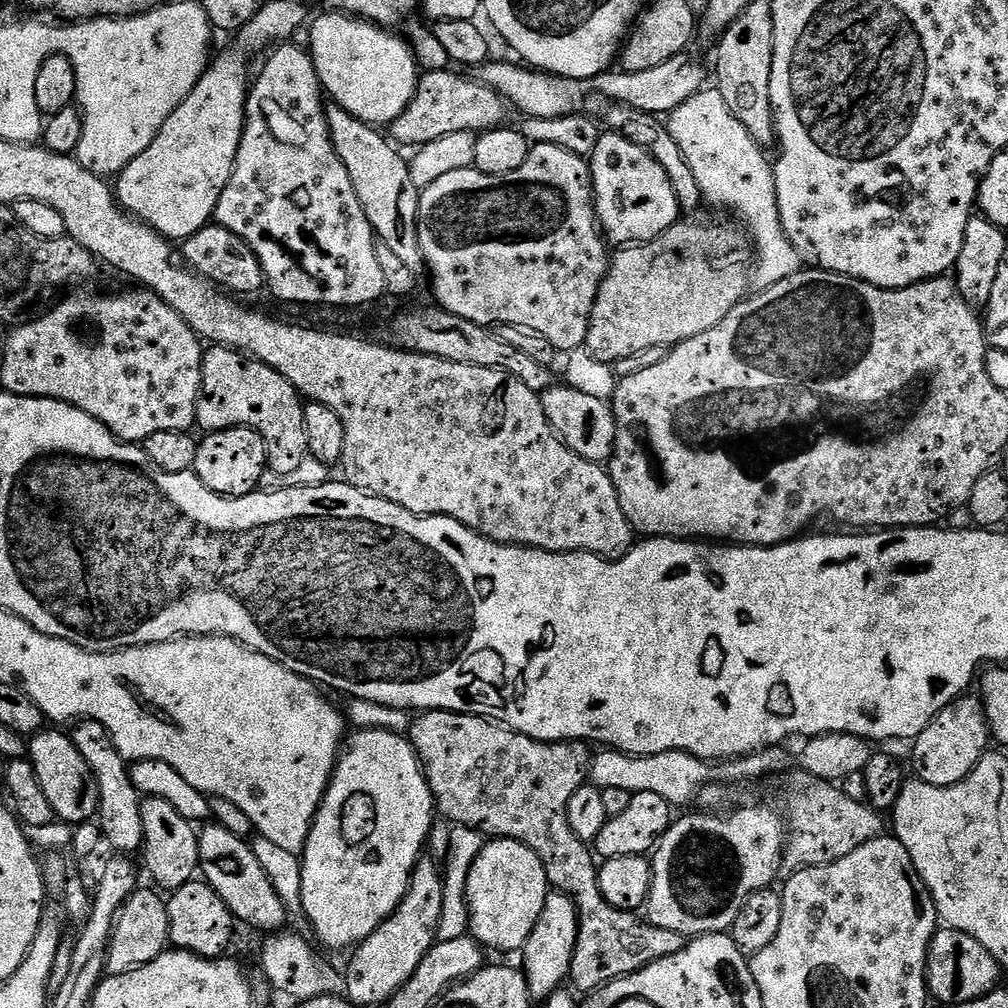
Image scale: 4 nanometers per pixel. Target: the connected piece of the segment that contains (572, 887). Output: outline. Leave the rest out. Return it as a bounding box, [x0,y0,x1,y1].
[406,710,686,994]

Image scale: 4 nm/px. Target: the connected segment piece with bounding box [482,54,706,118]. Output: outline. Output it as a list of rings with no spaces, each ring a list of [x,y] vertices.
[[[688,55],[675,56],[670,58],[670,62],[662,62],[662,66],[654,66],[650,70],[637,72],[609,70],[593,76],[591,80],[571,80],[565,76],[553,76],[541,72],[520,62],[507,64],[504,60],[493,59],[483,65],[482,79],[486,86],[490,86],[490,90],[494,90],[503,100],[508,101],[515,111],[517,108],[524,118],[575,116],[583,109],[580,107],[587,102],[592,88],[598,95],[605,96],[603,98],[605,101],[614,104],[625,104],[634,110],[653,114],[671,114],[691,96],[701,92],[706,84],[703,66],[694,57]]]

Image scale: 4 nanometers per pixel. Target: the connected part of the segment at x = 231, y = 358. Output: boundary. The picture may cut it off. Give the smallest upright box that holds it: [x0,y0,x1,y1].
[196,346,309,474]

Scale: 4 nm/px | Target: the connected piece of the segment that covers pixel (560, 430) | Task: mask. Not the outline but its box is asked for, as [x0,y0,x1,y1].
[540,382,616,465]

